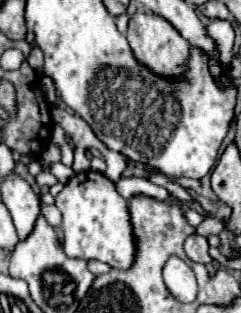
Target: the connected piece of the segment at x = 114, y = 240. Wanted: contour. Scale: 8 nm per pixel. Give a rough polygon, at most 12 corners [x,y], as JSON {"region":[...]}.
{"region":[[102,173],[56,197],[64,251],[114,269],[134,262],[128,201]]}

